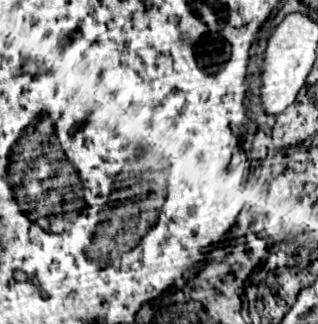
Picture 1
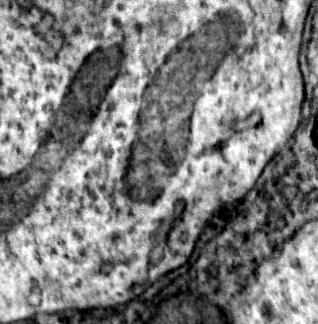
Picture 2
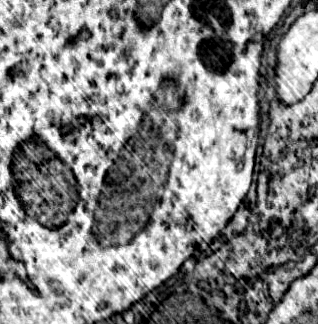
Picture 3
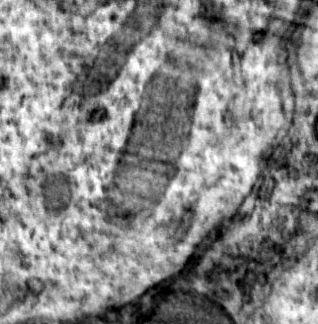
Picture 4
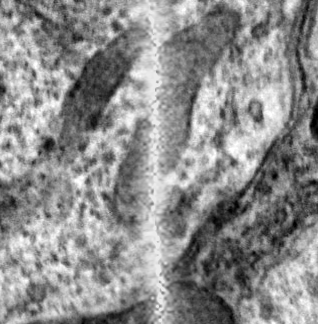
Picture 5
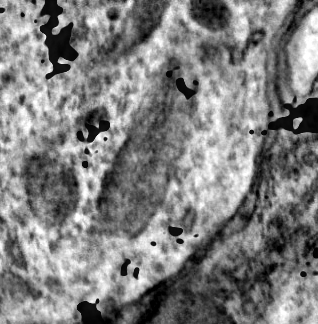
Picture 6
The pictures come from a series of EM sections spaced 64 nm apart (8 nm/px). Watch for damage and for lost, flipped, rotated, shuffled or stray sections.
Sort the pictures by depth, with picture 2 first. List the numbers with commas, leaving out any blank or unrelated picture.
2, 5, 4, 6, 3, 1

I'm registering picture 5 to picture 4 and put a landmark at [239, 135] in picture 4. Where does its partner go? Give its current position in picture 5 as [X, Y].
[238, 128]

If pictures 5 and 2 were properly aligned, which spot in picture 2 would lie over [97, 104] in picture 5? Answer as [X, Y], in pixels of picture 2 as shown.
[96, 97]

